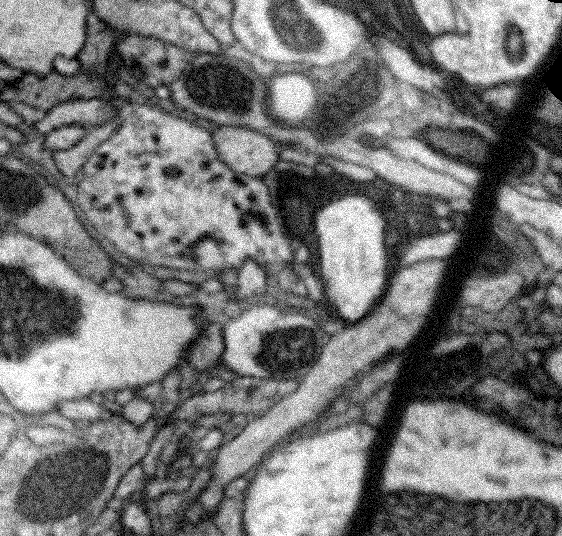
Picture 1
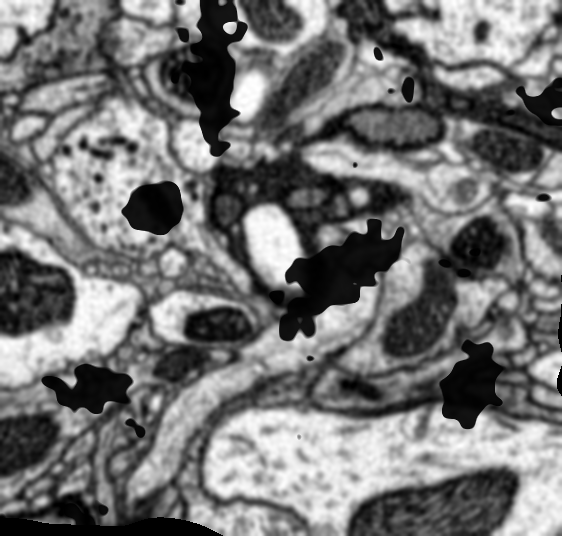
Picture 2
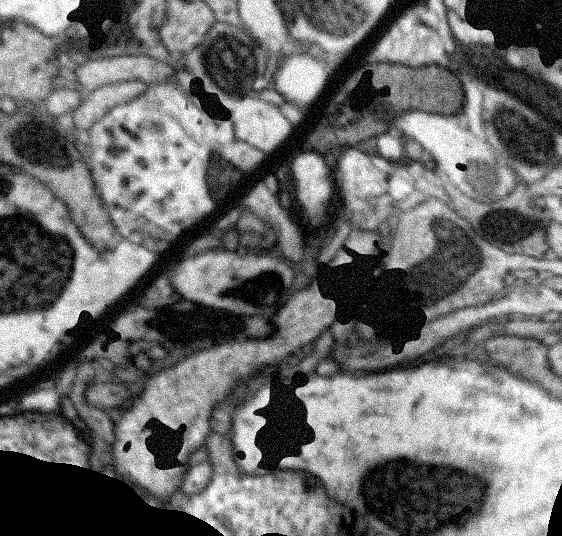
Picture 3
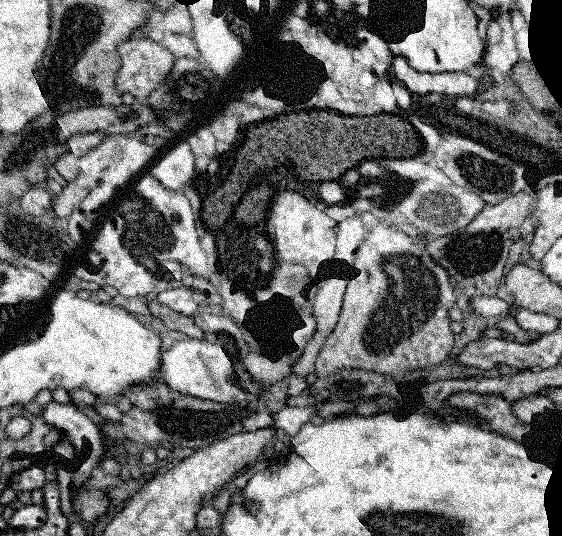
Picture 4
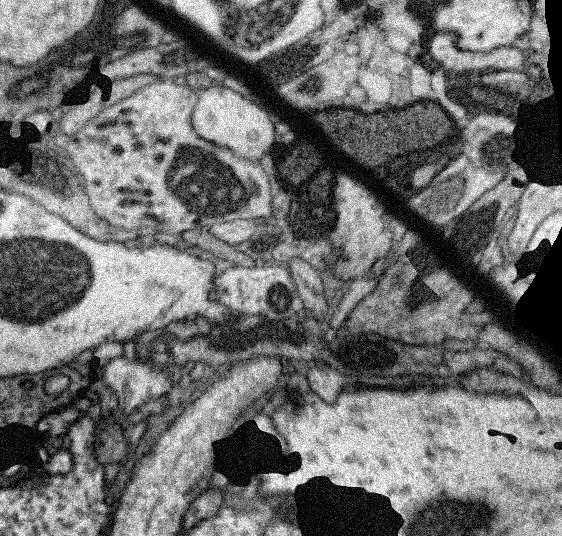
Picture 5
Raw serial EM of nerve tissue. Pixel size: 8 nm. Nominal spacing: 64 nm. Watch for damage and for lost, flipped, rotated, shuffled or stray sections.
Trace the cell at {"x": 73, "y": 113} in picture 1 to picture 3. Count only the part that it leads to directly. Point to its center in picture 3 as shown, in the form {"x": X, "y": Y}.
{"x": 109, "y": 71}

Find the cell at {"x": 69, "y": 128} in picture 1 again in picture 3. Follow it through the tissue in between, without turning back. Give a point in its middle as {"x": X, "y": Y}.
{"x": 64, "y": 102}

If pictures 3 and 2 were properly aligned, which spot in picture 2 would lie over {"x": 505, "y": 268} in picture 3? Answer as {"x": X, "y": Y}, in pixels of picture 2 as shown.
{"x": 484, "y": 297}

